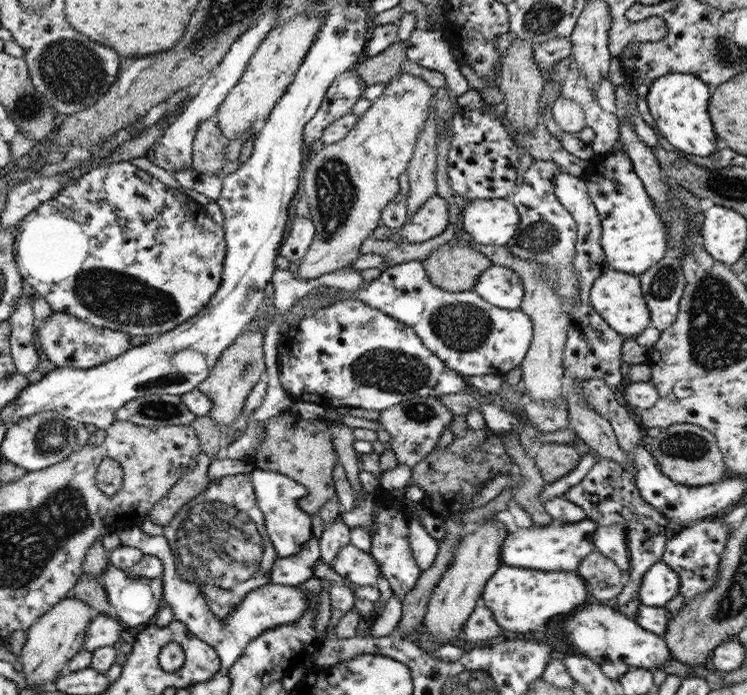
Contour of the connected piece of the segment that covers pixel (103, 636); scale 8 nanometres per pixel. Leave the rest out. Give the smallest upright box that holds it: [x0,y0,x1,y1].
[86,614,125,652]

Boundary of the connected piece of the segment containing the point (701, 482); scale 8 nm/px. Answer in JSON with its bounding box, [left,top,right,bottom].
[647,424,728,486]

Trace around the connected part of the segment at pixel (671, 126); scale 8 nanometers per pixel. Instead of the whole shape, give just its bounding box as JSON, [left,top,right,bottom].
[647,73,718,156]

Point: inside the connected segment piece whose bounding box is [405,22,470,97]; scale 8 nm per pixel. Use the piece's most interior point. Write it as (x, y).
(430, 49)

